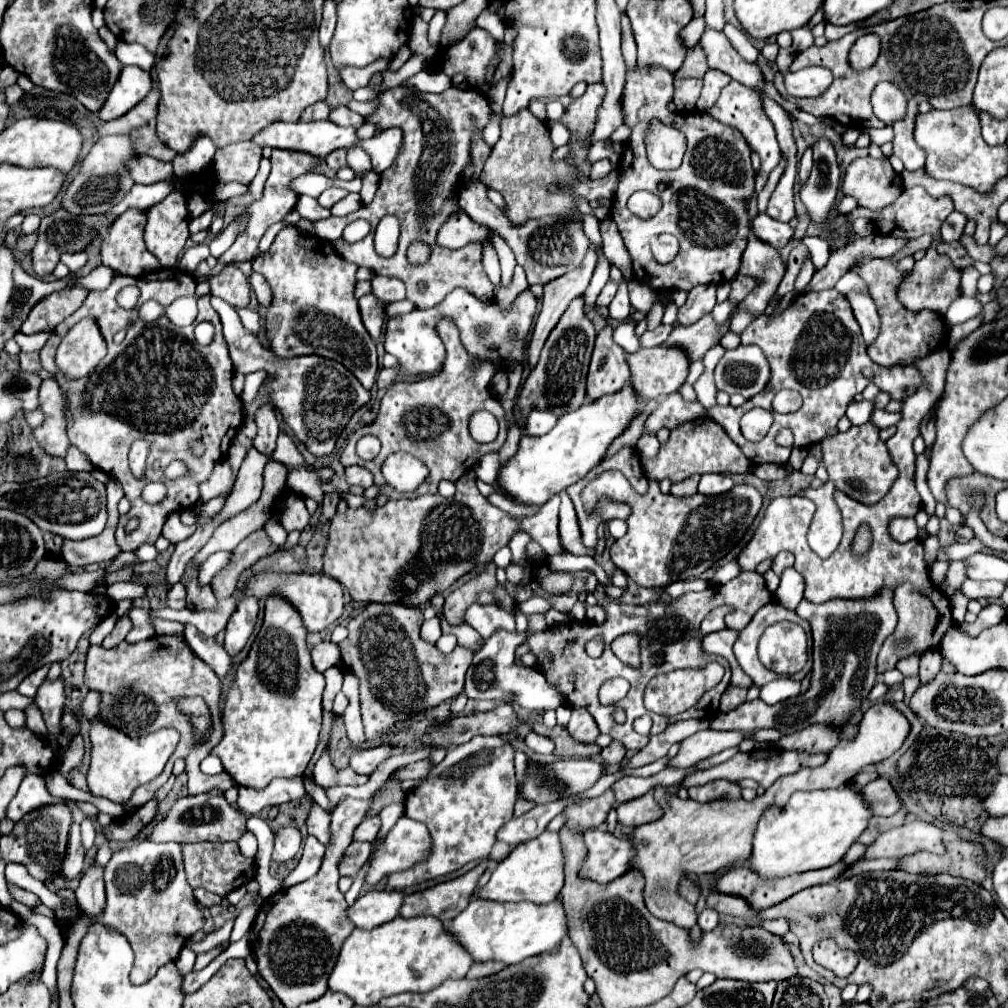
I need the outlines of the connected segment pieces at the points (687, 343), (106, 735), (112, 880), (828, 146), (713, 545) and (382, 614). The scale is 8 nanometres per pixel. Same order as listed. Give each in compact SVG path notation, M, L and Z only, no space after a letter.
M705 315L705 319L699 319L689 327L673 329L663 345L681 347L689 355L689 361L697 361L703 359L705 351L709 351L709 347L713 347L721 339L721 333L727 333L727 329L729 321L725 323L725 327L717 327L715 319Z
M95 717L91 721L91 763L87 771L89 791L97 797L105 797L113 803L125 805L139 785L155 779L163 771L165 763L177 747L177 741L179 733L173 728L160 729L146 736L131 739L125 733L107 727L103 721L97 721Z
M175 841L137 843L115 851L105 867L105 889L107 907L103 923L127 935L135 953L131 969L131 981L135 985L147 983L159 967L175 961L187 939L197 931L203 931L205 915L185 879L181 845Z
M819 137L811 145L811 149L813 169L809 181L801 189L801 201L805 203L811 221L823 225L833 217L833 205L837 189L841 185L841 177L833 143L827 137Z
M651 481L647 495L643 495L631 509L631 517L627 519L629 531L625 537L615 539L611 545L611 561L625 571L637 585L641 587L667 587L679 579L693 579L707 571L715 561L725 557L729 543L739 543L745 535L747 527L753 523L757 511L761 509L761 495L755 487L749 485L735 485L731 491L715 497L705 497L695 493L693 497L673 497L663 495L659 491L659 483Z
M369 603L347 623L349 635L339 643L339 651L343 665L361 681L359 699L367 739L383 739L395 721L407 719L413 711L435 707L463 691L471 651L455 647L445 655L435 645L421 641L419 627L421 609L399 603Z

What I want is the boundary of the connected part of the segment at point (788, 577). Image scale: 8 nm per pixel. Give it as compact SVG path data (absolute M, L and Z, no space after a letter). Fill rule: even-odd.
M787 567L781 573L781 583L775 591L775 599L777 599L777 603L781 603L787 609L795 609L799 605L799 601L803 599L803 591L805 591L803 575L797 573L793 567Z

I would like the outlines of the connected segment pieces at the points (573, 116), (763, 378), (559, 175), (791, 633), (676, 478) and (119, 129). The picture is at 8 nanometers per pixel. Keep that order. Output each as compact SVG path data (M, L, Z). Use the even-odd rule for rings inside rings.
M589 85L587 91L574 99L566 108L559 122L567 126L571 137L584 140L593 133L597 121L597 112L605 97L605 85Z
M747 345L727 351L715 369L717 389L733 395L739 393L745 399L761 393L769 383L769 361L761 349Z
M525 107L519 111L519 115L503 117L501 121L501 139L493 147L489 159L485 161L481 181L503 195L507 201L505 215L513 223L523 223L527 219L545 217L545 215L579 215L579 209L571 195L563 193L561 187L567 187L569 191L575 191L587 199L593 197L613 197L617 189L617 171L611 171L605 179L591 179L591 177L575 177L575 169L569 165L569 161L561 159L557 163L551 161L553 147L549 139L549 131L545 125ZM549 185L557 185L557 193L549 193Z
M789 621L775 624L777 627L767 629L759 641L759 659L767 669L779 675L793 675L807 663L805 631Z
M709 417L693 419L693 423L683 423L681 427L677 427L677 431L671 431L667 443L659 447L659 453L653 459L641 459L641 465L649 479L657 479L657 481L669 479L671 483L685 481L695 473L733 475L733 473L753 471L753 463L749 463L749 459L741 453L737 443L733 443L733 439L729 439L723 427Z
M151 91L145 101L135 105L129 113L115 121L101 123L97 127L99 137L105 135L127 135L131 139L133 151L141 155L151 155L161 161L173 161L177 155L173 149L165 147L155 135L155 119L157 119L157 103L159 91Z

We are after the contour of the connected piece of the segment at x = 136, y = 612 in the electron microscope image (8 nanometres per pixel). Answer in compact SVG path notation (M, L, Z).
M133 607L129 611L129 617L133 621L133 629L131 633L127 635L127 643L139 643L143 639L149 639L155 635L155 629L151 625L151 619L149 619L149 609L139 609L139 607Z

